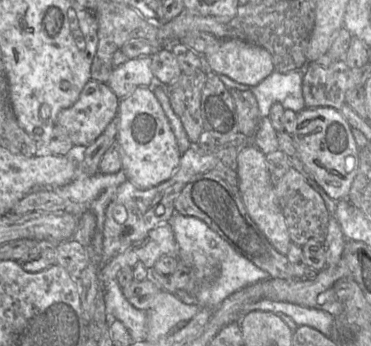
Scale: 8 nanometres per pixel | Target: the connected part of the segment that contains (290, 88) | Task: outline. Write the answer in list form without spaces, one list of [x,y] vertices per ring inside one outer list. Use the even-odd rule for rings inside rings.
[[[273,71],[256,86],[241,84],[224,74],[218,74],[229,89],[251,91],[258,101],[261,118],[268,117],[272,106],[280,103],[285,110],[298,113],[306,108],[302,94],[303,71],[281,73]]]

